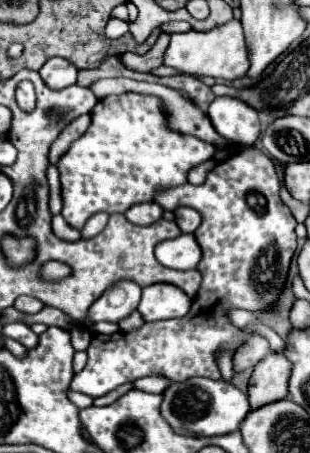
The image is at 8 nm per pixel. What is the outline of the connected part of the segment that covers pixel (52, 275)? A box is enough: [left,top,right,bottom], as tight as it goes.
[42,261,70,279]

